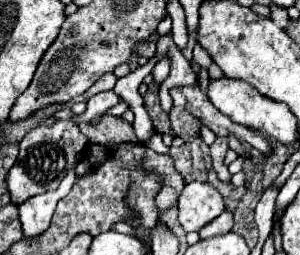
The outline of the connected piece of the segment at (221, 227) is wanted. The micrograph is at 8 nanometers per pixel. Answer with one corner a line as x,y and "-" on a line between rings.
226,208
220,218
212,220
210,224
206,224
206,226
200,230
200,238
210,238
210,236
226,234
226,232
232,230
232,226
234,226
234,212

